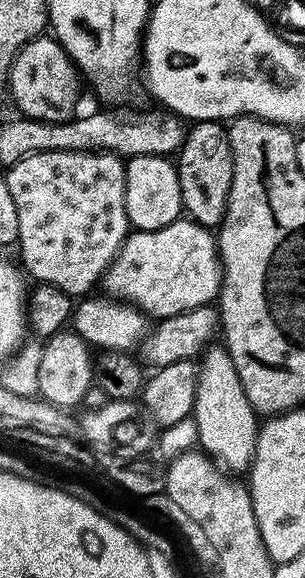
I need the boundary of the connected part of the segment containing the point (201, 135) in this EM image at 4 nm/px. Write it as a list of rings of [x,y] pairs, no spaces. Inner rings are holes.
[[[197,120],[184,133],[184,141],[175,157],[182,209],[187,219],[209,230],[215,229],[224,217],[234,176],[228,129],[219,120]]]

